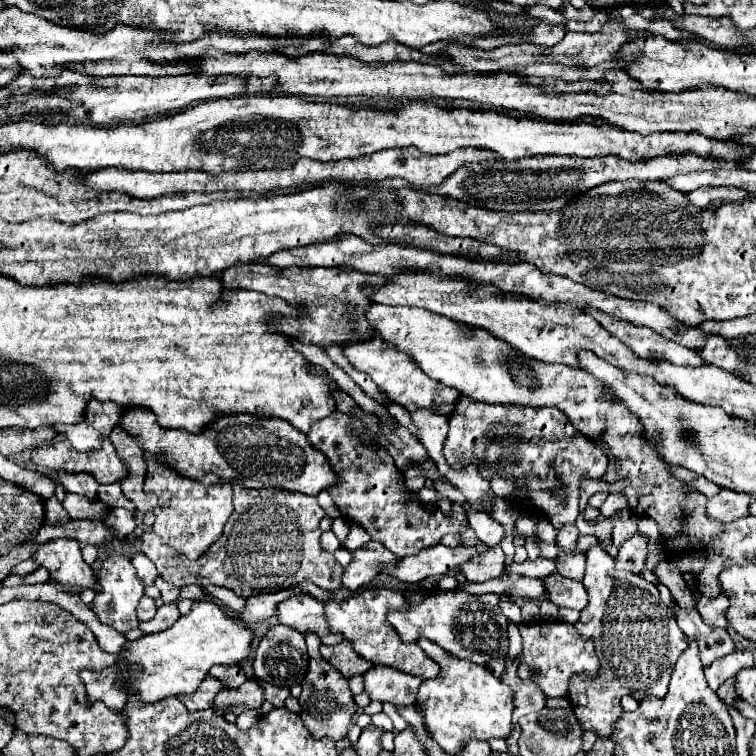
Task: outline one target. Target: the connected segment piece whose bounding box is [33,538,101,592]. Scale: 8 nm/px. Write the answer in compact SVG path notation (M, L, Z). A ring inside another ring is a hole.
M59 538L39 546L37 554L33 556L51 576L51 582L57 582L65 588L79 588L79 590L95 590L101 592L97 576L89 564L81 558L81 548L75 540Z

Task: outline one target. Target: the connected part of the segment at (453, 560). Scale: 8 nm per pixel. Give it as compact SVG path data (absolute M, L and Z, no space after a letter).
M443 544L433 546L429 550L421 550L419 554L397 558L395 564L381 564L381 572L389 574L401 582L421 582L429 576L445 576L455 574L457 566L477 556L477 550L473 546L457 546L447 548Z

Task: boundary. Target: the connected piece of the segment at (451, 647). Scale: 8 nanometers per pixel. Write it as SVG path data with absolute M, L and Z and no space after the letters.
M433 588L421 602L407 602L401 610L389 610L387 620L393 624L403 642L417 642L425 636L431 642L445 648L449 654L471 660L485 666L493 658L507 658L507 624L509 620L501 612L499 594L467 594L465 590L441 590Z

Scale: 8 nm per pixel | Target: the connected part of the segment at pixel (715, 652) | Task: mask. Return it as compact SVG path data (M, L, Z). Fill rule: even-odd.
M675 602L675 612L677 612L677 624L679 628L699 646L699 656L703 662L703 668L707 668L713 660L731 654L735 650L731 636L727 630L717 630L701 620L701 614L697 608L687 610Z

